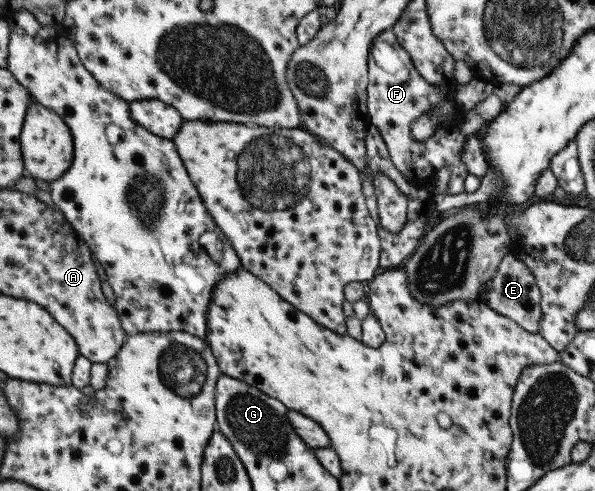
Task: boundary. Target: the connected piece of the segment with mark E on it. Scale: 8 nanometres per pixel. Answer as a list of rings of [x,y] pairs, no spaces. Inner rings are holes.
[[[511,251],[500,260],[494,276],[487,283],[488,291],[480,300],[484,306],[506,318],[512,319],[520,328],[530,333],[538,333],[540,322],[539,288],[529,268],[522,264]]]

